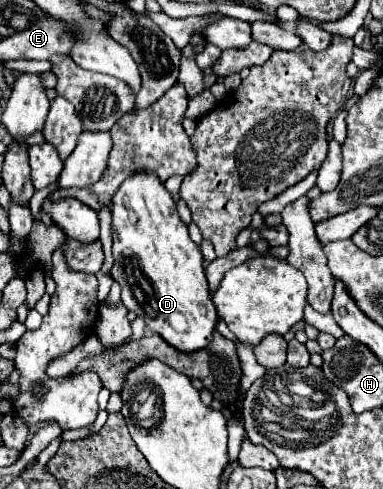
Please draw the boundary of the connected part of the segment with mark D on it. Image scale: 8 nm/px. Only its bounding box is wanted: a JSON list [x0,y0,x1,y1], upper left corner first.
[111,169,217,353]

